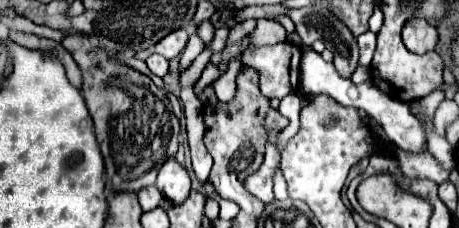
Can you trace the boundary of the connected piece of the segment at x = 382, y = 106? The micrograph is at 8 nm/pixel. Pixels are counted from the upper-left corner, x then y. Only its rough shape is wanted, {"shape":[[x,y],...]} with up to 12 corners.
{"shape":[[303,48],[301,90],[365,110],[401,150],[425,152],[421,122],[407,102],[373,80],[341,78]]}

